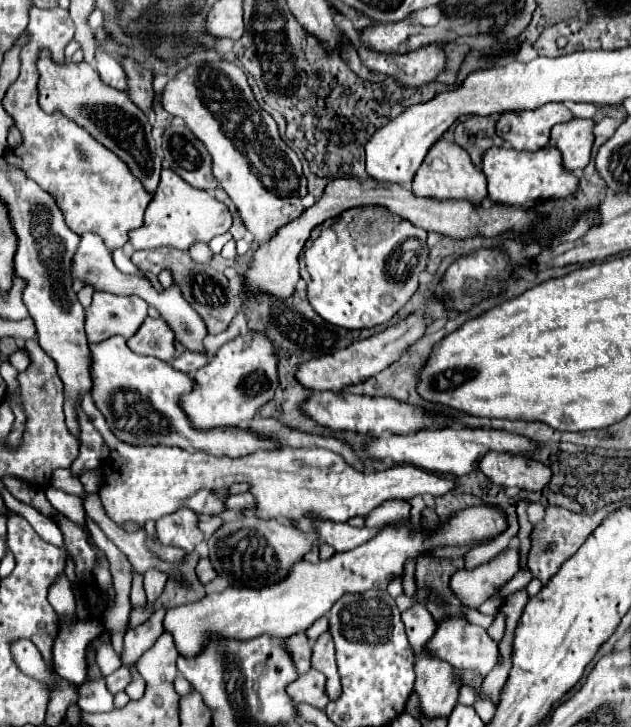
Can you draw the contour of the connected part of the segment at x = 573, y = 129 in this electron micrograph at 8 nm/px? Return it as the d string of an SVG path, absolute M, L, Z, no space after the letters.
M573 119L559 123L551 129L551 147L559 149L563 155L563 167L567 171L581 171L589 163L593 145L593 121Z

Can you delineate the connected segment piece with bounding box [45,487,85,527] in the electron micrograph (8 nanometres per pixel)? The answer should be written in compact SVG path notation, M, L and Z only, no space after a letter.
M53 487L46 489L45 495L59 513L67 515L71 521L75 521L75 523L79 523L79 525L85 527L85 509L83 509L83 499L81 497L69 495L69 493Z

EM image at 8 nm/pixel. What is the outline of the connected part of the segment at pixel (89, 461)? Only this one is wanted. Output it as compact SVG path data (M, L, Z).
M79 407L79 425L81 425L81 449L79 457L71 463L71 473L75 477L99 467L107 459L107 443L103 441L101 433L91 425L91 421L81 413L81 407Z

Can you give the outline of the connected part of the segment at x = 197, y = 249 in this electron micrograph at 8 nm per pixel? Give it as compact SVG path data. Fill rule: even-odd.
M197 243L190 248L189 255L195 262L210 263L214 254L207 244Z

